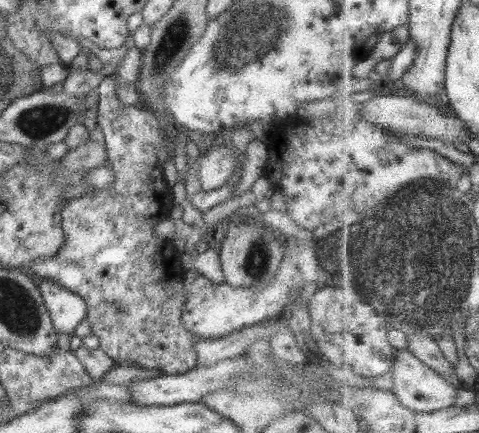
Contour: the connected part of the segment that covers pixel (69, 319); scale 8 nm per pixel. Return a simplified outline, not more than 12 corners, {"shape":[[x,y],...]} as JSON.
{"shape":[[50,279],[39,289],[56,332],[72,335],[86,301]]}

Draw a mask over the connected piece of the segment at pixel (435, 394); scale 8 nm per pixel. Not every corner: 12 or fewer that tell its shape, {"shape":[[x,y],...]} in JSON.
{"shape":[[409,348],[391,389],[418,412],[454,407],[458,388]]}

